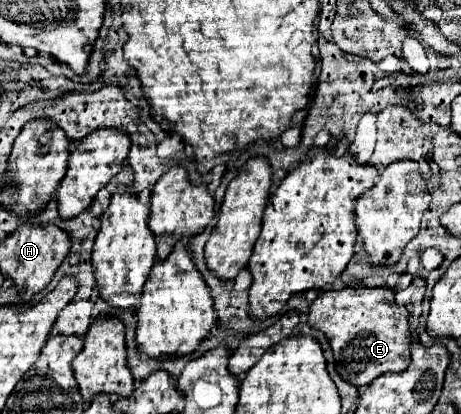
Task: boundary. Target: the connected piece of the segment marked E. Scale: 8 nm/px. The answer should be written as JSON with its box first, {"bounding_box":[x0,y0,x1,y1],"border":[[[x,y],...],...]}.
{"bounding_box":[309,287,409,389],"border":[[[365,287],[361,293],[357,289],[343,289],[343,291],[323,291],[311,305],[309,309],[309,325],[323,331],[325,337],[329,339],[329,345],[333,349],[335,363],[339,365],[337,371],[339,375],[361,389],[363,385],[369,385],[373,379],[377,379],[383,373],[399,373],[407,369],[409,363],[409,325],[407,325],[409,313],[405,307],[393,303],[393,289],[379,287],[379,289],[369,289]]]}

